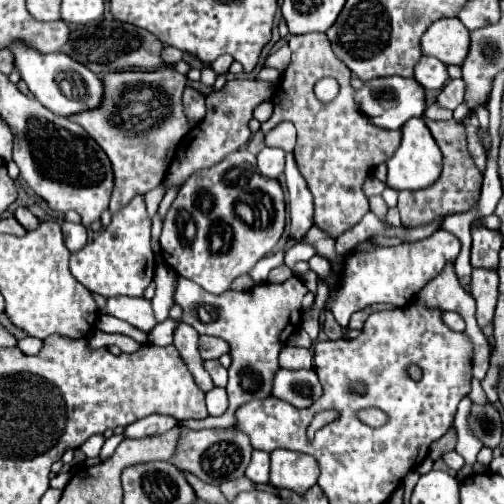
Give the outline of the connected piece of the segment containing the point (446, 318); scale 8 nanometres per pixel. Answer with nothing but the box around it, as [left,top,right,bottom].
[442,311,466,332]

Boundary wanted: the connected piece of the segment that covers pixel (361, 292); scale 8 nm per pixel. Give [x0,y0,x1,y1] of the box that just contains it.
[330,230,460,326]

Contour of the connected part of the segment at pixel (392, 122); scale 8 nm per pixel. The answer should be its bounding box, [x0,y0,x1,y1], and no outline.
[356,76,426,130]

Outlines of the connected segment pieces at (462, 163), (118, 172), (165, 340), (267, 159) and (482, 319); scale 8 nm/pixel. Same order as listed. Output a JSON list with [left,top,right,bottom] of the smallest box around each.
[[398,118,482,228],[68,68,192,214],[148,320,174,346],[258,148,284,178],[470,268,498,344]]

